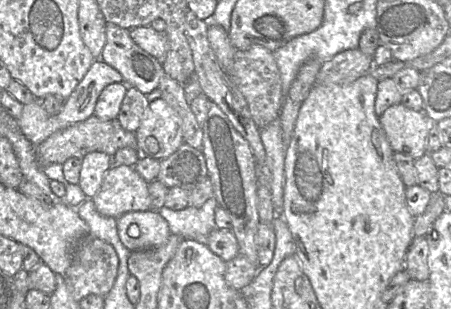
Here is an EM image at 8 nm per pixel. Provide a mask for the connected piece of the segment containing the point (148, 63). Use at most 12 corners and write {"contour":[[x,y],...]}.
{"contour":[[106,25],[100,59],[145,95],[158,89],[162,63],[132,40]]}

